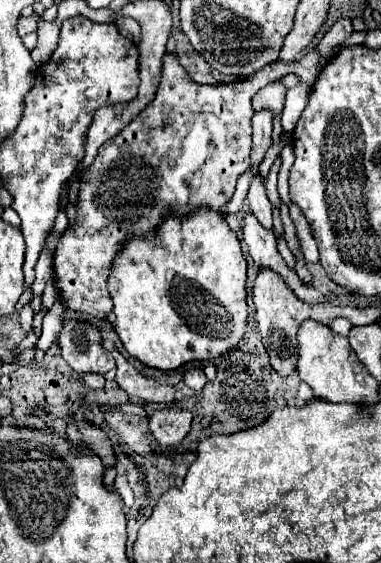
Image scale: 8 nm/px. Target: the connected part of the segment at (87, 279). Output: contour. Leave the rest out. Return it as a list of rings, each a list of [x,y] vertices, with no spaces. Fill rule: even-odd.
[[[309,51],[305,57],[299,59],[299,63],[293,61],[293,65],[281,65],[279,61],[275,61],[259,69],[249,79],[223,87],[209,87],[191,81],[187,71],[179,65],[177,57],[169,53],[165,55],[163,77],[155,99],[129,125],[125,125],[125,129],[121,129],[121,133],[117,133],[113,141],[101,145],[99,155],[89,165],[85,175],[81,175],[75,205],[77,217],[65,229],[53,257],[55,287],[65,307],[83,313],[93,321],[107,319],[113,309],[107,291],[111,263],[131,237],[145,237],[147,233],[153,233],[155,227],[173,211],[181,213],[179,217],[191,215],[201,207],[223,211],[223,207],[233,197],[239,175],[251,165],[251,97],[261,87],[265,87],[267,81],[277,81],[287,73],[297,75],[299,81],[315,81],[315,77],[321,73],[319,51]]]

